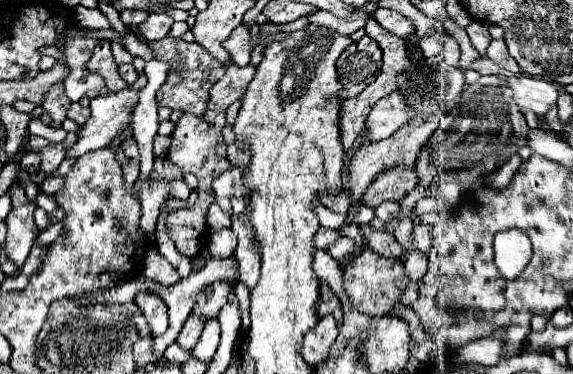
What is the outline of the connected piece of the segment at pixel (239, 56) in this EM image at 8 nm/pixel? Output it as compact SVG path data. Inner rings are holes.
M239 25L231 37L225 41L225 49L231 53L233 63L237 63L239 67L247 65L251 61L251 35L249 35L249 27L247 25Z

